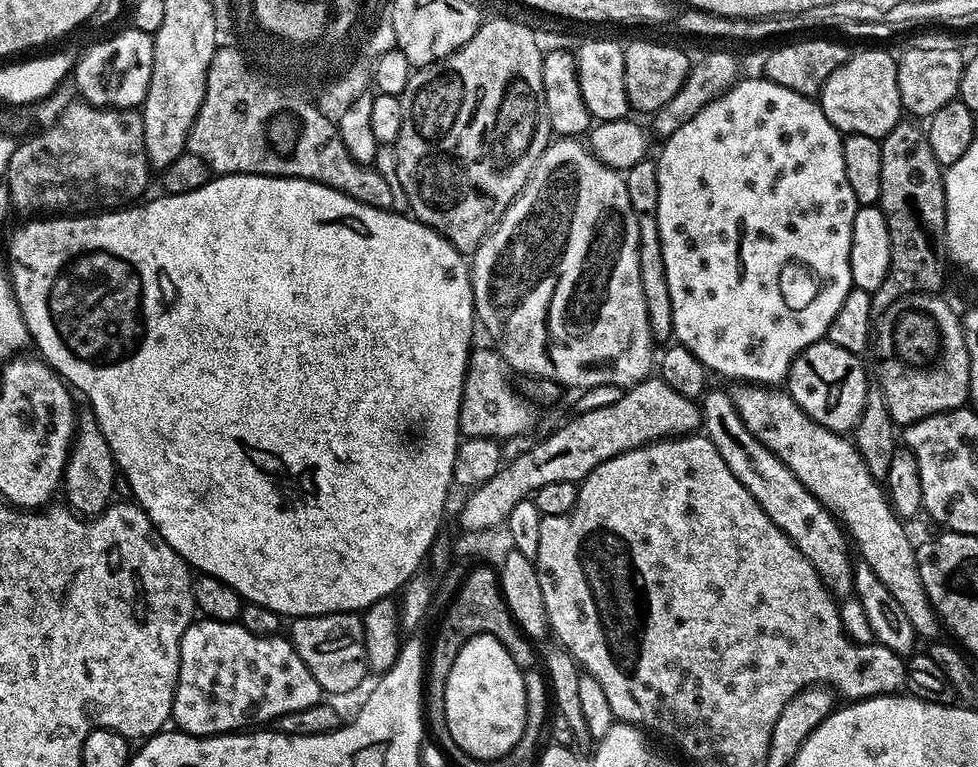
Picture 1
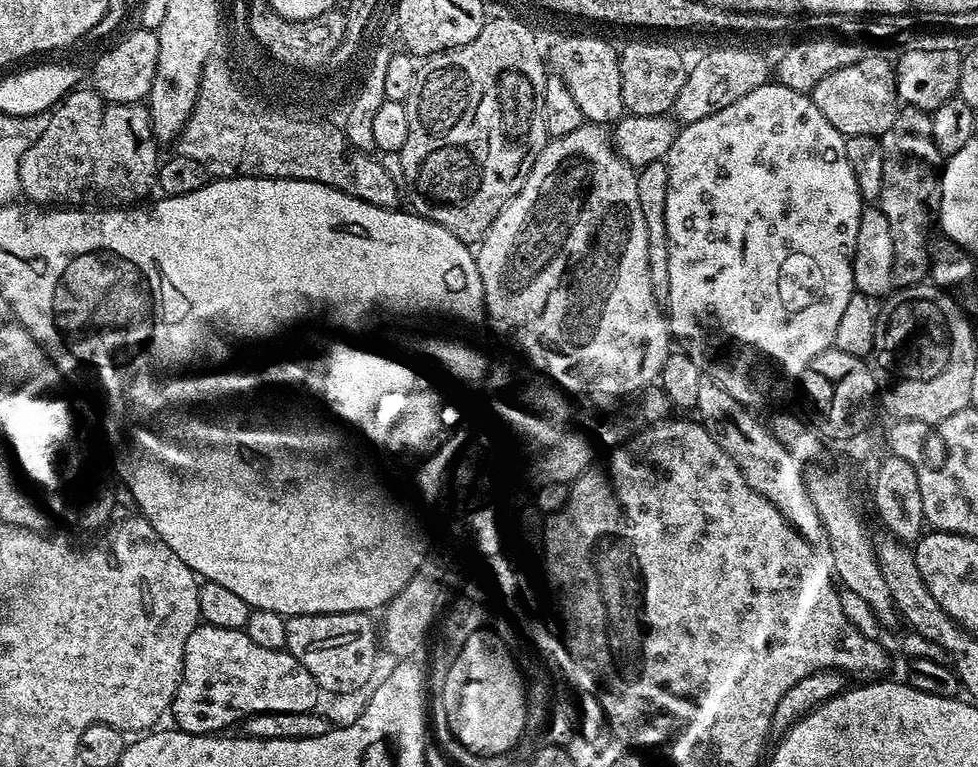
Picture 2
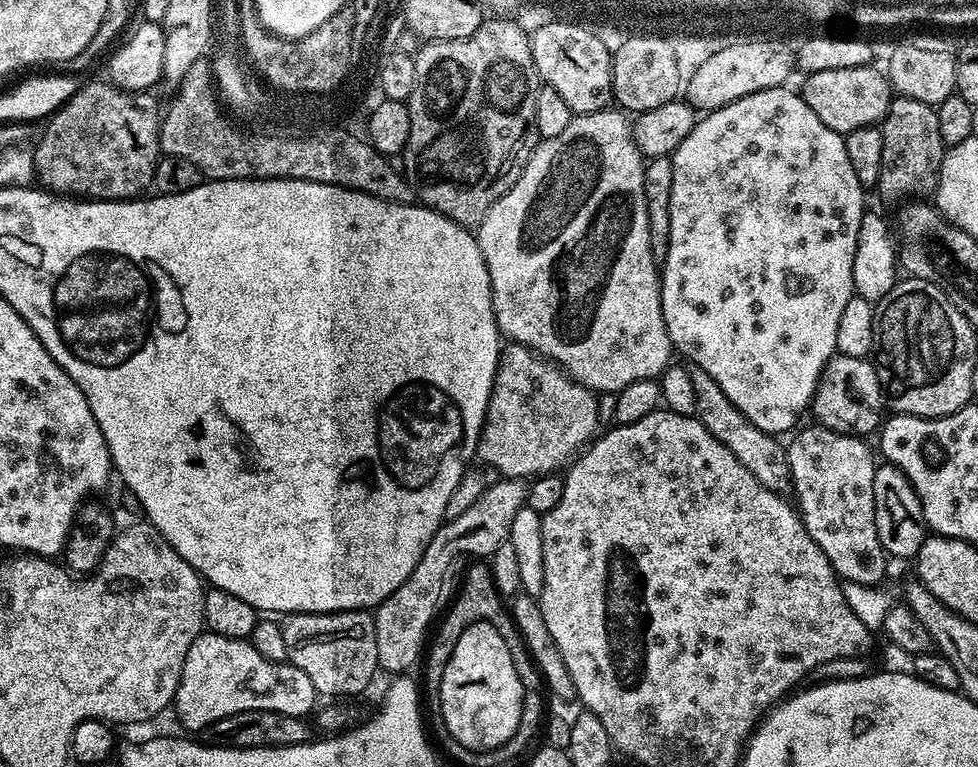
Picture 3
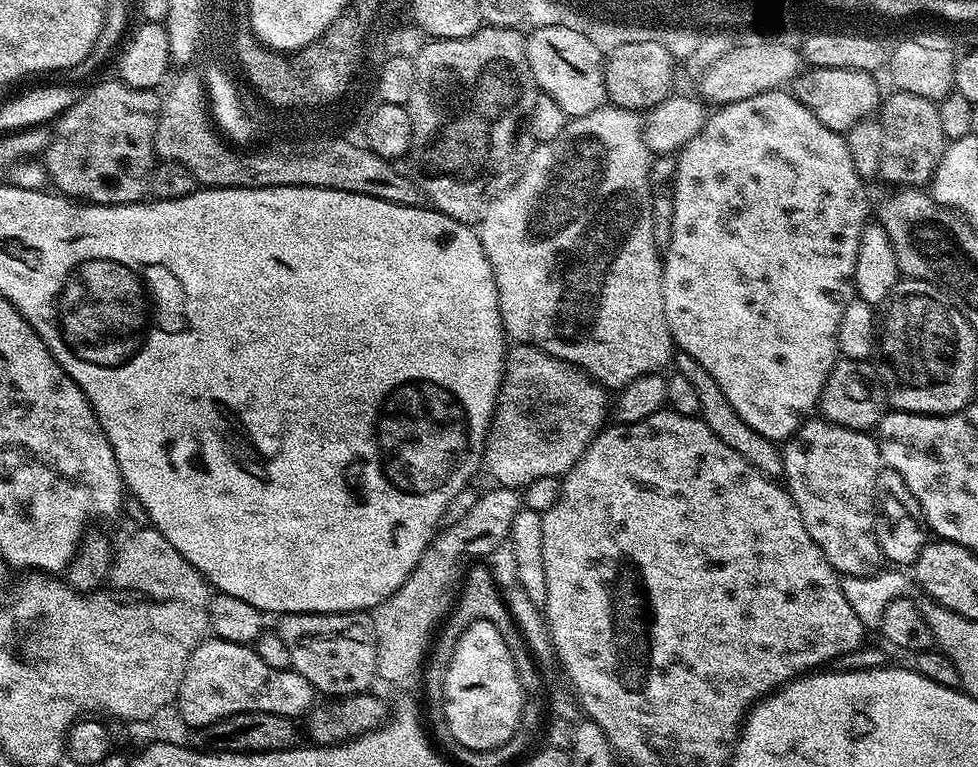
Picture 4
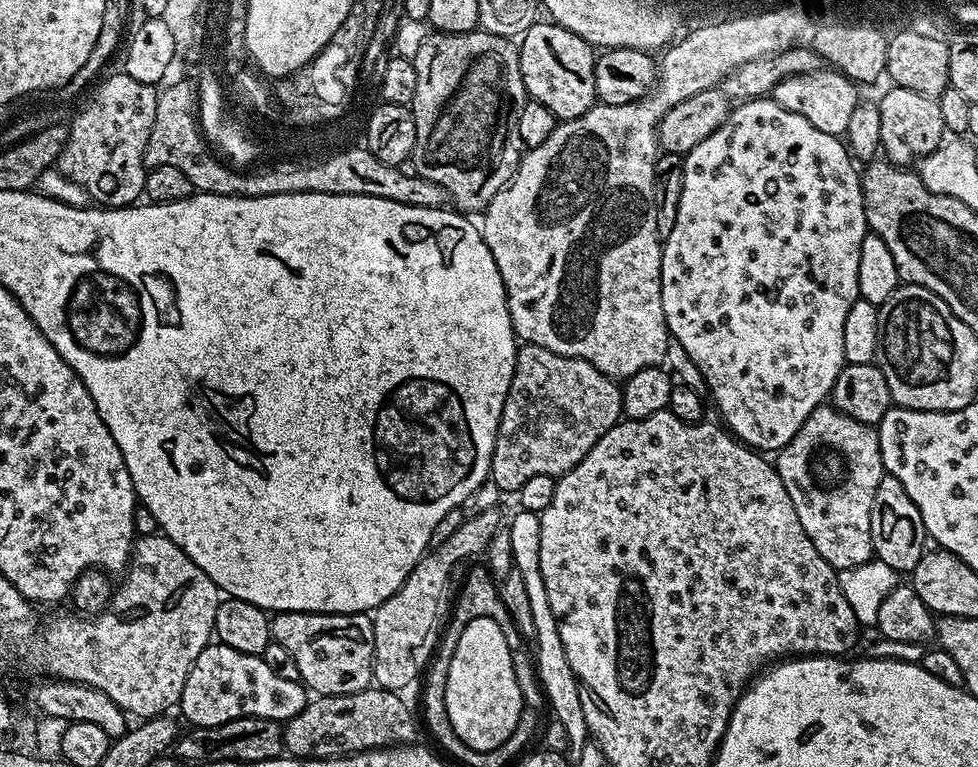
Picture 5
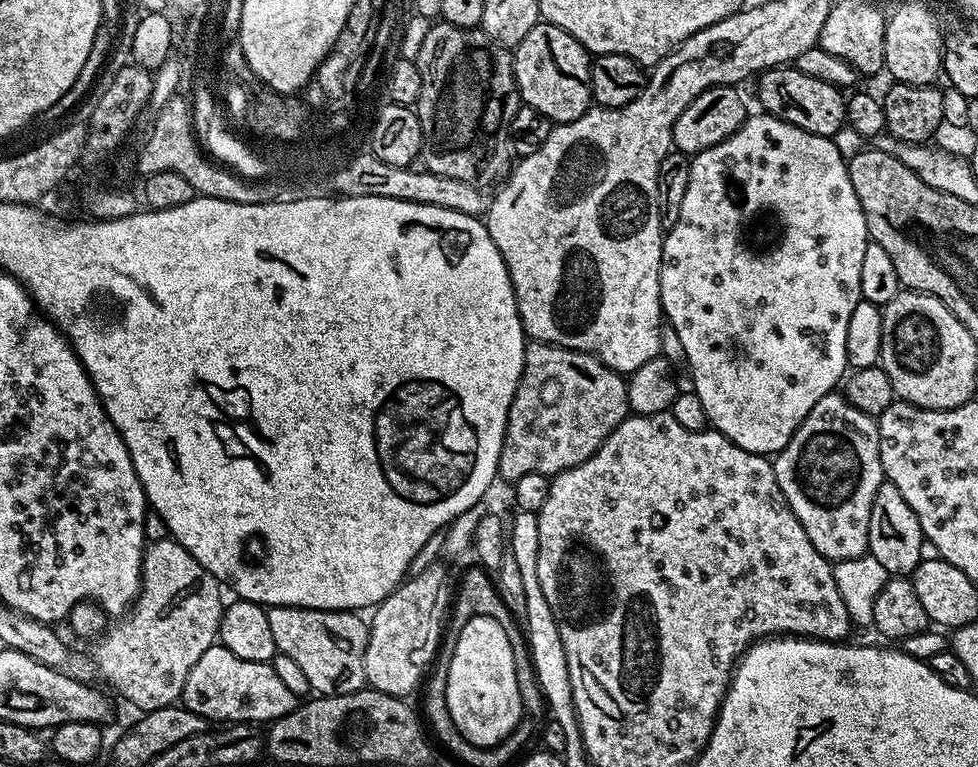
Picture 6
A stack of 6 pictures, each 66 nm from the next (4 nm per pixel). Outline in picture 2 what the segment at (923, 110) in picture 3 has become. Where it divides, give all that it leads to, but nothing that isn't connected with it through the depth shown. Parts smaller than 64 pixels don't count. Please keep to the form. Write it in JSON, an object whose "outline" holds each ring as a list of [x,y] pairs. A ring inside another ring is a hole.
{"outline":[[[901,107],[894,118],[894,126],[879,137],[879,142],[882,146],[882,190],[878,207],[886,214],[886,222],[890,222],[890,238],[894,242],[892,282],[896,288],[909,288],[925,283],[930,276],[933,249],[928,248],[928,239],[932,236],[934,221],[939,217],[942,157],[934,142],[931,115],[917,108]]]}

